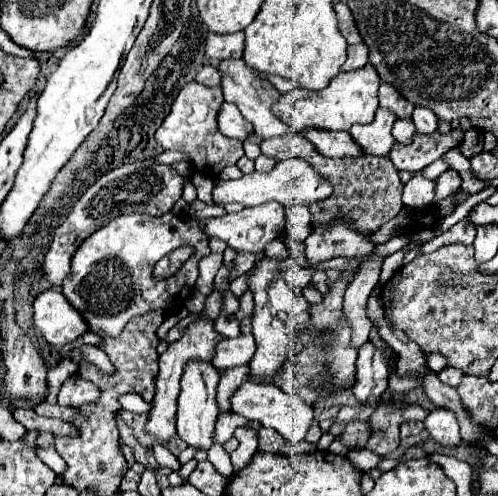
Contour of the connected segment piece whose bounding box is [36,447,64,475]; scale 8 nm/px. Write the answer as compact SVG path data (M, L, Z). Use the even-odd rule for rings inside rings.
M36 447L36 455L38 459L42 459L42 463L46 463L46 467L50 467L54 473L60 475L60 471L64 469L64 461L58 457L58 453L54 449L44 449L44 447Z

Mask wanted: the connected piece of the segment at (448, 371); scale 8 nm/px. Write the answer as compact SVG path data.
M446 367L442 373L438 373L438 377L442 379L442 383L446 383L446 385L450 385L450 387L458 387L458 383L462 381L462 371L458 371L458 369L454 369L454 367Z

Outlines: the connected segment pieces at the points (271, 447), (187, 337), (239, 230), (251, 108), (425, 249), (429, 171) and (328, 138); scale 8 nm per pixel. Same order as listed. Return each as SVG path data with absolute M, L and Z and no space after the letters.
M262 427L258 429L258 449L270 451L270 453L282 453L282 455L300 455L300 453L312 453L316 447L308 441L292 445L278 431Z
M198 319L192 321L184 335L174 341L172 345L168 345L168 349L160 355L160 377L158 377L158 389L152 401L152 415L146 423L146 431L152 433L154 437L158 437L160 441L168 441L174 433L176 433L176 399L180 393L180 377L182 371L186 367L186 363L190 359L204 359L204 361L212 361L214 357L214 349L216 349L216 341L222 339L220 333L214 329L214 319Z
M262 203L258 207L246 207L240 213L230 213L216 219L200 219L198 223L206 235L222 239L232 249L260 253L266 247L266 243L278 237L278 233L286 227L286 207L282 207L282 203Z
M228 59L228 61L220 61L218 71L222 71L222 91L224 91L224 101L234 103L240 113L254 125L254 133L262 139L268 137L278 137L278 135L286 135L290 131L290 127L284 127L284 123L274 117L272 113L272 105L282 97L280 91L264 77L260 77L260 73L252 67L246 67L244 59Z
M464 217L462 221L458 221L452 229L448 229L448 231L442 233L440 237L434 237L432 241L424 243L424 245L420 247L420 255L422 255L422 253L430 253L432 249L442 247L442 245L450 245L450 243L472 245L474 237L476 237L476 227L474 227L474 223L470 223L470 219Z
M440 158L439 160L436 160L435 162L425 167L423 169L423 175L428 179L435 180L449 168L449 164L445 162L442 158Z
M306 131L306 139L316 145L316 149L326 157L360 157L362 147L350 139L350 133L332 131Z

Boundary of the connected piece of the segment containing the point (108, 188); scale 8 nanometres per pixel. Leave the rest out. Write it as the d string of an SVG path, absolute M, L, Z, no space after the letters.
M154 159L126 163L104 173L74 205L68 219L54 231L54 241L44 261L44 275L56 287L70 273L70 259L76 247L92 235L96 229L110 223L114 217L124 213L148 213L148 215L164 215L182 195L182 187L188 179L178 175L170 165L160 165Z

